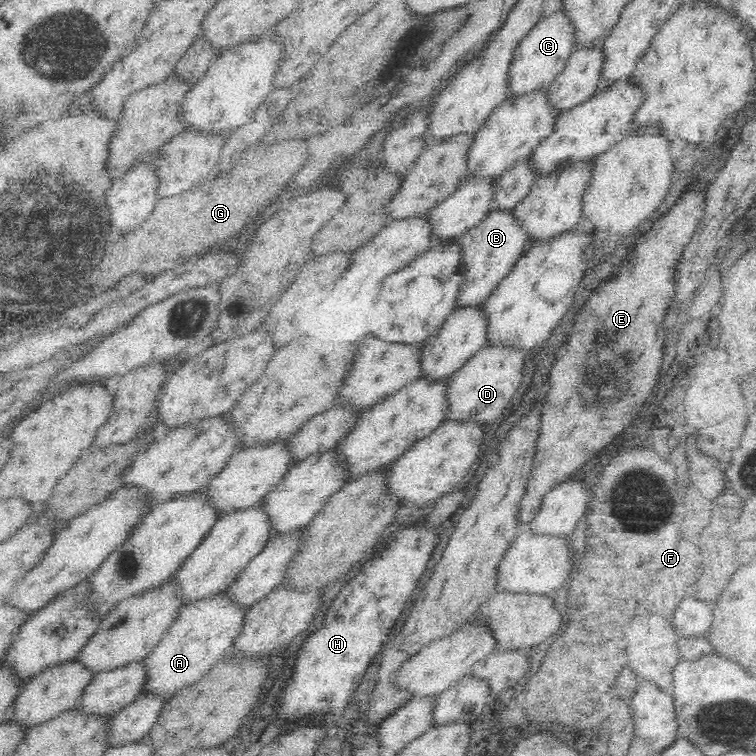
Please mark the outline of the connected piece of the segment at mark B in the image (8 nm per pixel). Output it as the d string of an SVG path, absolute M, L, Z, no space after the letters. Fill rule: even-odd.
M490 211L485 219L469 229L458 240L460 254L460 290L455 299L455 309L478 307L486 301L504 277L512 270L514 263L528 248L528 238L511 211Z

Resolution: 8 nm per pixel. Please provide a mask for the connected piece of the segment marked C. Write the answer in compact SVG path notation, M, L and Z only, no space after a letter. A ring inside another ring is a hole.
M562 10L556 12L556 14L552 14L552 16L548 16L546 19L540 18L535 27L526 33L526 36L513 50L511 61L507 68L508 93L506 97L520 98L520 96L528 96L528 94L534 91L546 90L555 77L566 68L568 57L575 49L574 46L573 28L569 20L562 13Z

